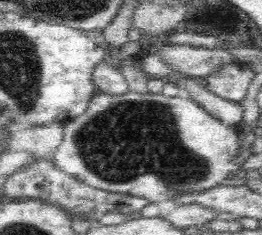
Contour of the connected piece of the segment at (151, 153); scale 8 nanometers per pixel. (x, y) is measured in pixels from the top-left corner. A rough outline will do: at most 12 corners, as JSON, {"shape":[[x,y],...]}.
{"shape":[[97,93],[51,160],[159,203],[237,170],[184,93]]}

